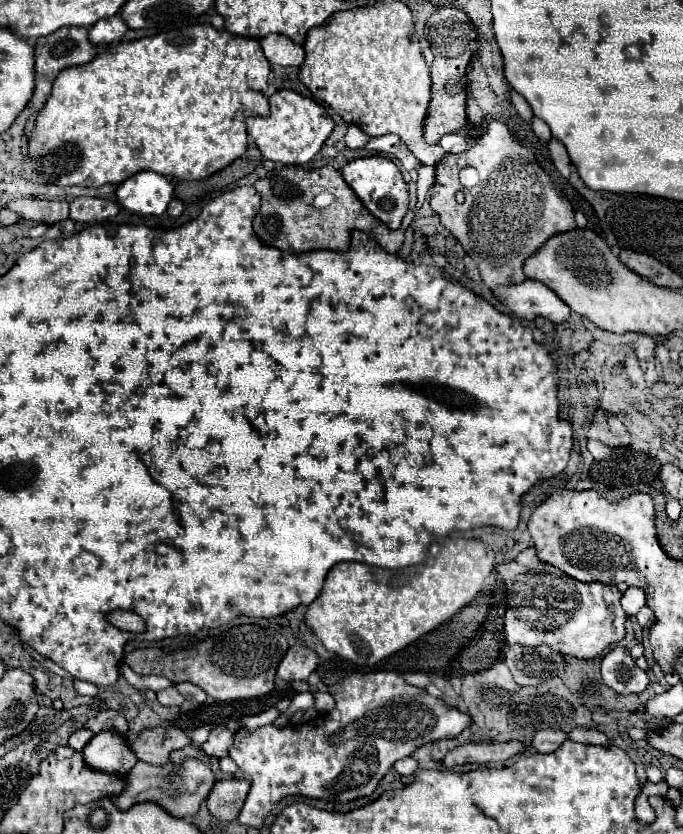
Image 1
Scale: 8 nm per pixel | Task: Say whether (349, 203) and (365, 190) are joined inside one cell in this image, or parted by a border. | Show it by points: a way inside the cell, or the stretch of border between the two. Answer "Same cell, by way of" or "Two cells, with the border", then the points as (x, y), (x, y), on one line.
Two cells, with the border (339, 167), (347, 185), (353, 189), (361, 203), (379, 221), (385, 223), (389, 229), (394, 230), (399, 229), (402, 225)

